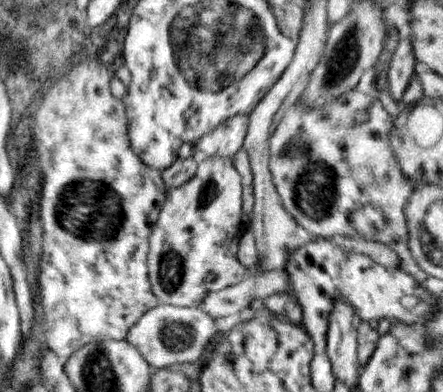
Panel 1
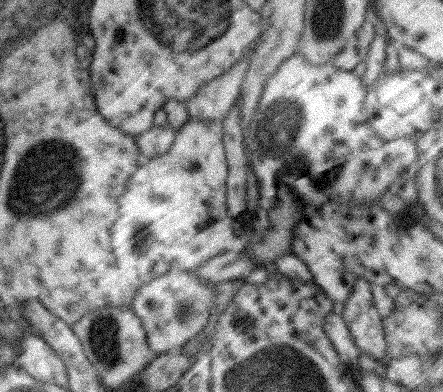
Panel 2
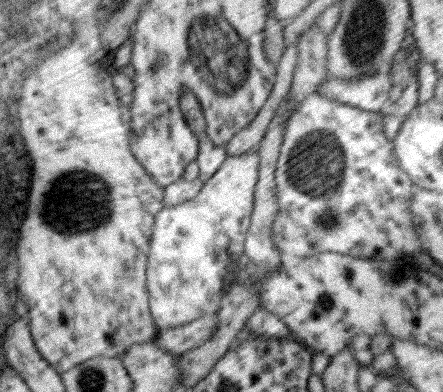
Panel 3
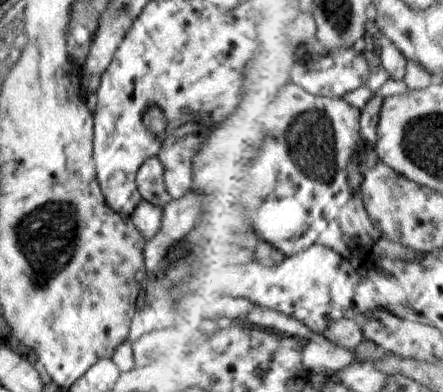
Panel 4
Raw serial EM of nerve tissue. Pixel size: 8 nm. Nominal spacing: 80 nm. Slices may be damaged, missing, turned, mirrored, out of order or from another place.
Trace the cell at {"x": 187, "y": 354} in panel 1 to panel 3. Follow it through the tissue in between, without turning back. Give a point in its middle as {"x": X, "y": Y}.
{"x": 153, "y": 374}

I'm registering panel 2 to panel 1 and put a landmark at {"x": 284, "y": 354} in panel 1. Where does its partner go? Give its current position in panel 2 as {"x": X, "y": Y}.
{"x": 297, "y": 308}

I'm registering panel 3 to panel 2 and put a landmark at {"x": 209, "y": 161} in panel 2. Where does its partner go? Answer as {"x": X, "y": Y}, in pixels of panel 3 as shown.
{"x": 236, "y": 196}

